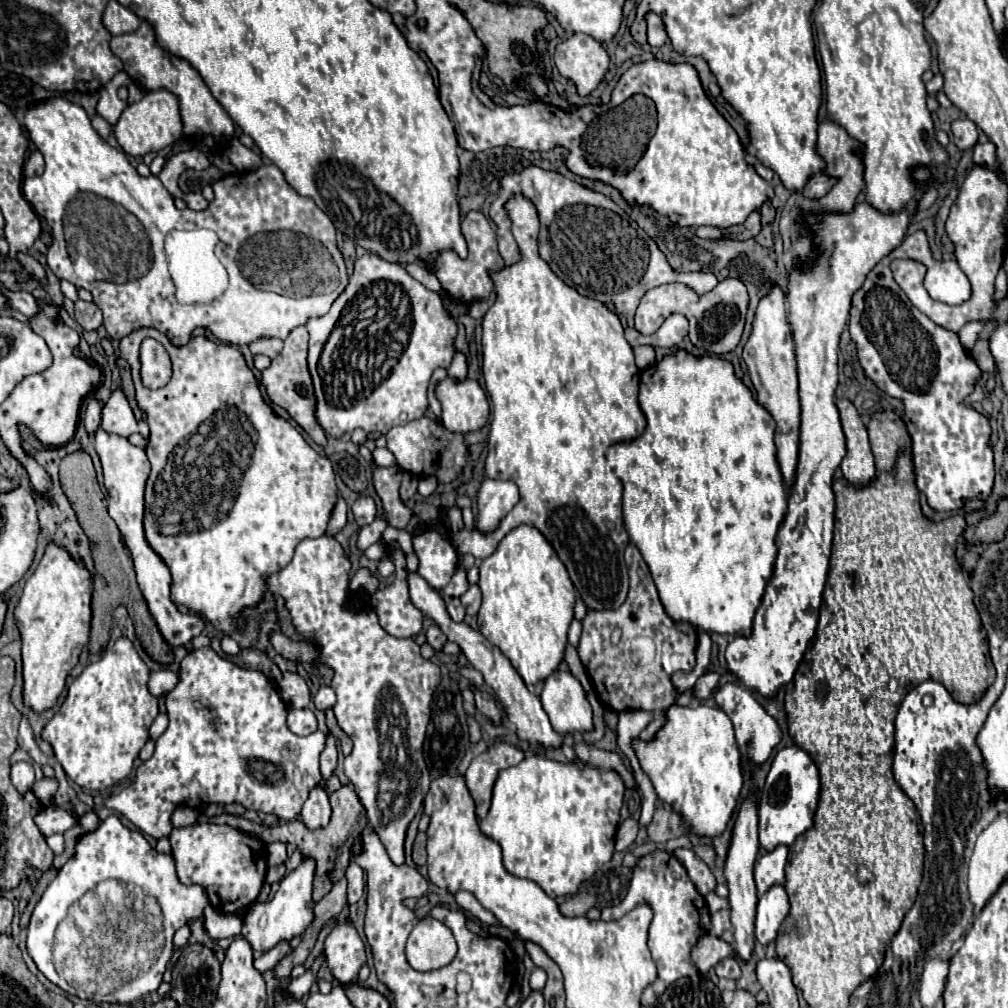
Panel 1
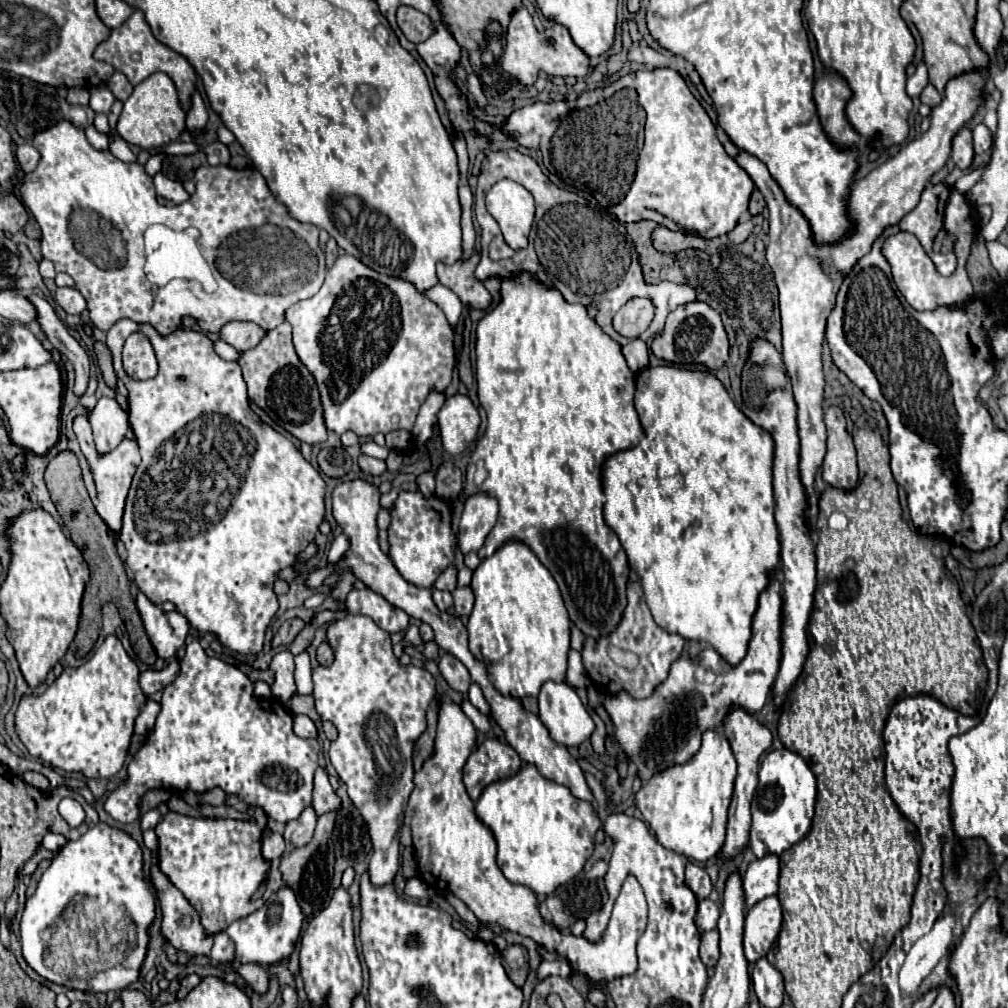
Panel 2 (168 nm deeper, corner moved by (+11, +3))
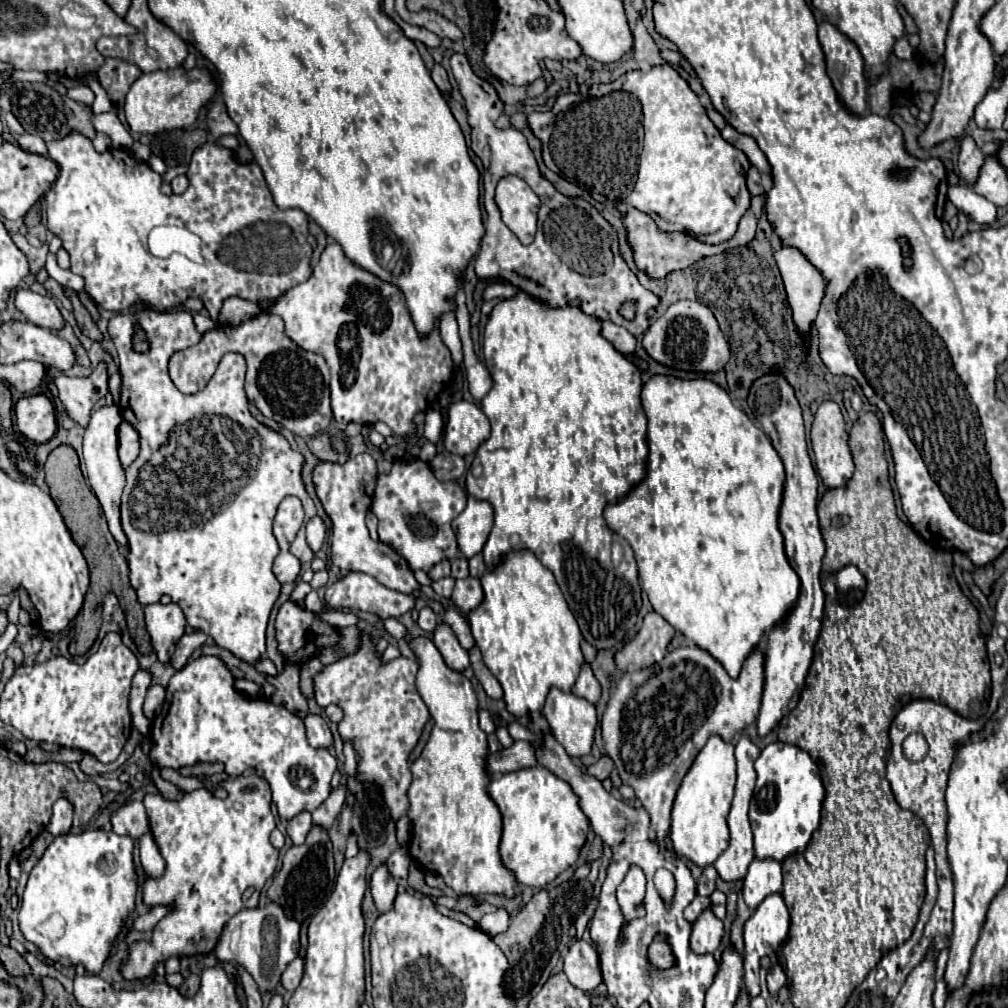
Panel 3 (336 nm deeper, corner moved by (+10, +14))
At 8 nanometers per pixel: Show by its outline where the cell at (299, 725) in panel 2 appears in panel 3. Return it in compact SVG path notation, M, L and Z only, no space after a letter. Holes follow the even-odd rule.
M308 713L304 717L304 725L306 725L306 735L308 735L310 745L314 745L314 747L330 747L332 745L332 733L320 715Z

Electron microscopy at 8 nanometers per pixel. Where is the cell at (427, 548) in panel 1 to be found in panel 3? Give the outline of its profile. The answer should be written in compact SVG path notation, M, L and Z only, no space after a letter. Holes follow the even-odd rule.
M412 459L392 465L388 475L378 475L372 513L378 517L380 541L402 555L412 571L430 571L442 559L454 559L458 553L452 519L466 507L466 493L454 481L438 481L430 465Z

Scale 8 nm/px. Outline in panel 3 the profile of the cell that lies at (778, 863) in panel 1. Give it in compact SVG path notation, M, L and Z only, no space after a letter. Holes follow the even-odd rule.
M754 859L744 877L742 895L750 909L756 909L762 899L782 889L782 867L776 859Z

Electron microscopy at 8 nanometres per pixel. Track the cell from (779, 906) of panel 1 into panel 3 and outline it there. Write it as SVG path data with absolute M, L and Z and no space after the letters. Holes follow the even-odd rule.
M780 893L768 895L744 923L744 981L746 981L746 989L750 991L750 997L760 993L760 985L758 985L760 957L776 953L776 949L782 945L782 941L788 935L788 925L790 925L790 915Z

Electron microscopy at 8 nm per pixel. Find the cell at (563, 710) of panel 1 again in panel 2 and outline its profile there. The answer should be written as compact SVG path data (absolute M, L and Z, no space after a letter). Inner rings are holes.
M545 682L541 686L541 692L539 692L539 718L547 726L551 738L557 744L565 746L565 748L581 746L585 740L591 738L591 734L595 730L595 722L587 714L587 710L585 710L583 702L579 700L577 692L565 682Z

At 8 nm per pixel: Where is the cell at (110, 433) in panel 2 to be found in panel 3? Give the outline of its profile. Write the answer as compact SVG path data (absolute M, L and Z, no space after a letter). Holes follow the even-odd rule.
M104 405L100 409L96 409L92 413L90 425L84 433L84 461L86 461L86 469L88 469L88 481L90 487L94 491L94 495L98 497L104 515L108 519L108 527L110 533L114 535L114 539L118 541L118 545L122 547L122 551L126 553L126 535L122 533L120 527L120 497L122 497L122 489L124 489L124 469L120 467L118 461L118 425L122 423L122 413L116 405Z

